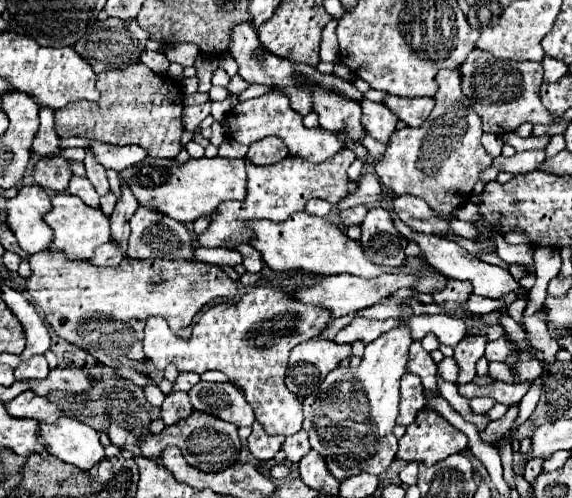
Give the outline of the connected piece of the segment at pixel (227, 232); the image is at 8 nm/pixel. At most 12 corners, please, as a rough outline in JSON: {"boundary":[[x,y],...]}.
{"boundary":[[348,148],[320,164],[246,162],[246,198],[222,202],[204,248],[250,244],[248,220],[284,222],[348,194]]}

